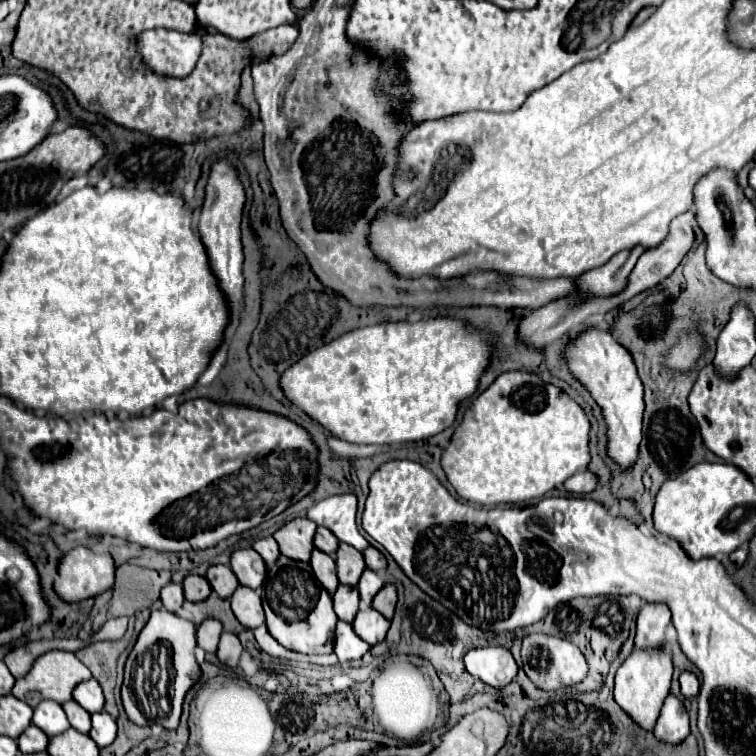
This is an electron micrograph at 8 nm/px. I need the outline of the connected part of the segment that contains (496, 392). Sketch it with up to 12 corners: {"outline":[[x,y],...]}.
{"outline":[[532,372],[474,398],[442,456],[484,506],[588,464],[590,420]]}

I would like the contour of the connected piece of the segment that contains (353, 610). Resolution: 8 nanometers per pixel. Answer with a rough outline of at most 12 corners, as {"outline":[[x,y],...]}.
{"outline":[[340,584],[334,594],[334,612],[352,622],[358,614],[360,594]]}

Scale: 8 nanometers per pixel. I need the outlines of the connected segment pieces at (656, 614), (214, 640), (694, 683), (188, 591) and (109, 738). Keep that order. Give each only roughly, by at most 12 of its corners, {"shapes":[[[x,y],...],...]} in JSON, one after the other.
{"shapes":[[[644,602],[638,614],[636,648],[664,644],[672,614],[664,604]],[[206,620],[198,626],[198,646],[216,654],[222,624]],[[694,672],[680,674],[684,696],[696,696],[700,682]],[[204,576],[184,578],[184,596],[202,602],[212,594]],[[92,714],[90,738],[100,748],[116,738],[116,720]]]}

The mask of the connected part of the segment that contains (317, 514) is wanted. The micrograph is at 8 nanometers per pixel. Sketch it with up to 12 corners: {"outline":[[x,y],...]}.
{"outline":[[338,494],[308,510],[332,530],[360,552],[368,548],[356,528],[356,496]]}

